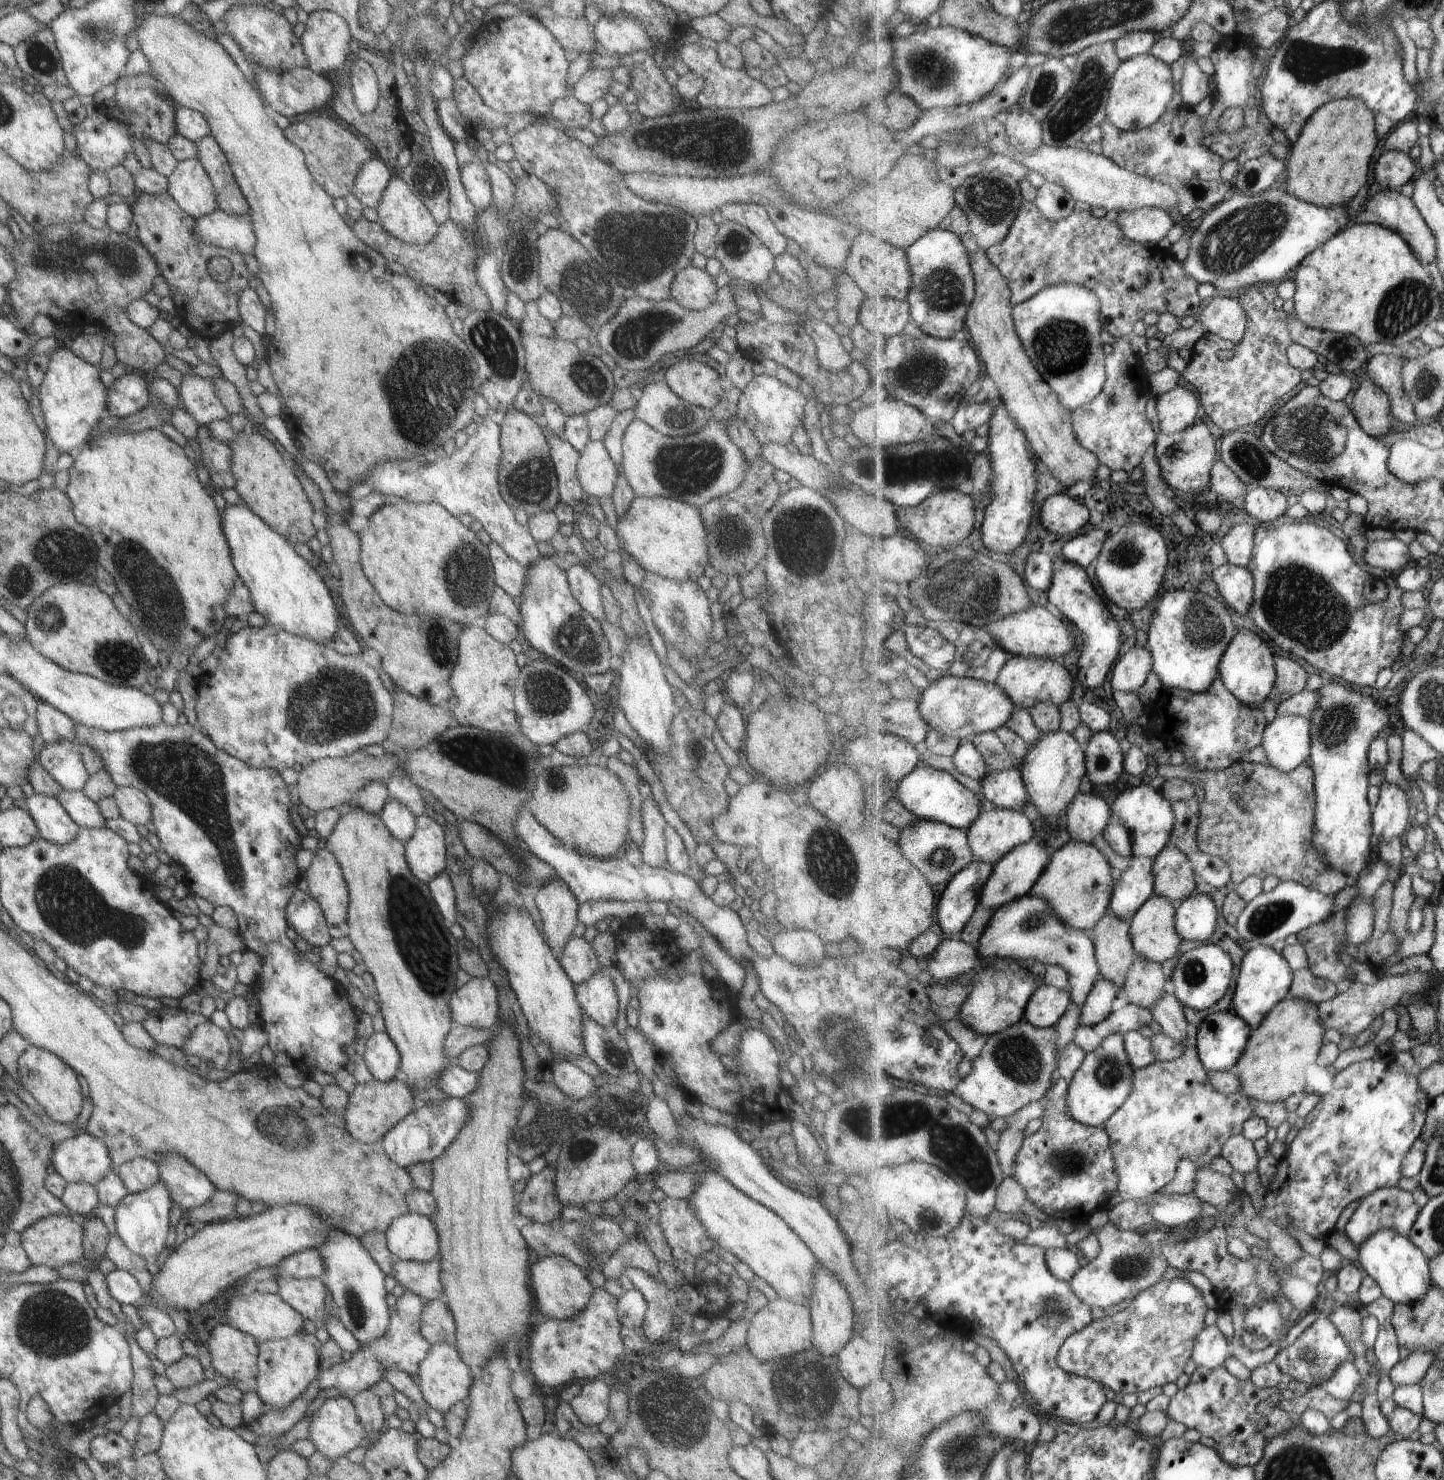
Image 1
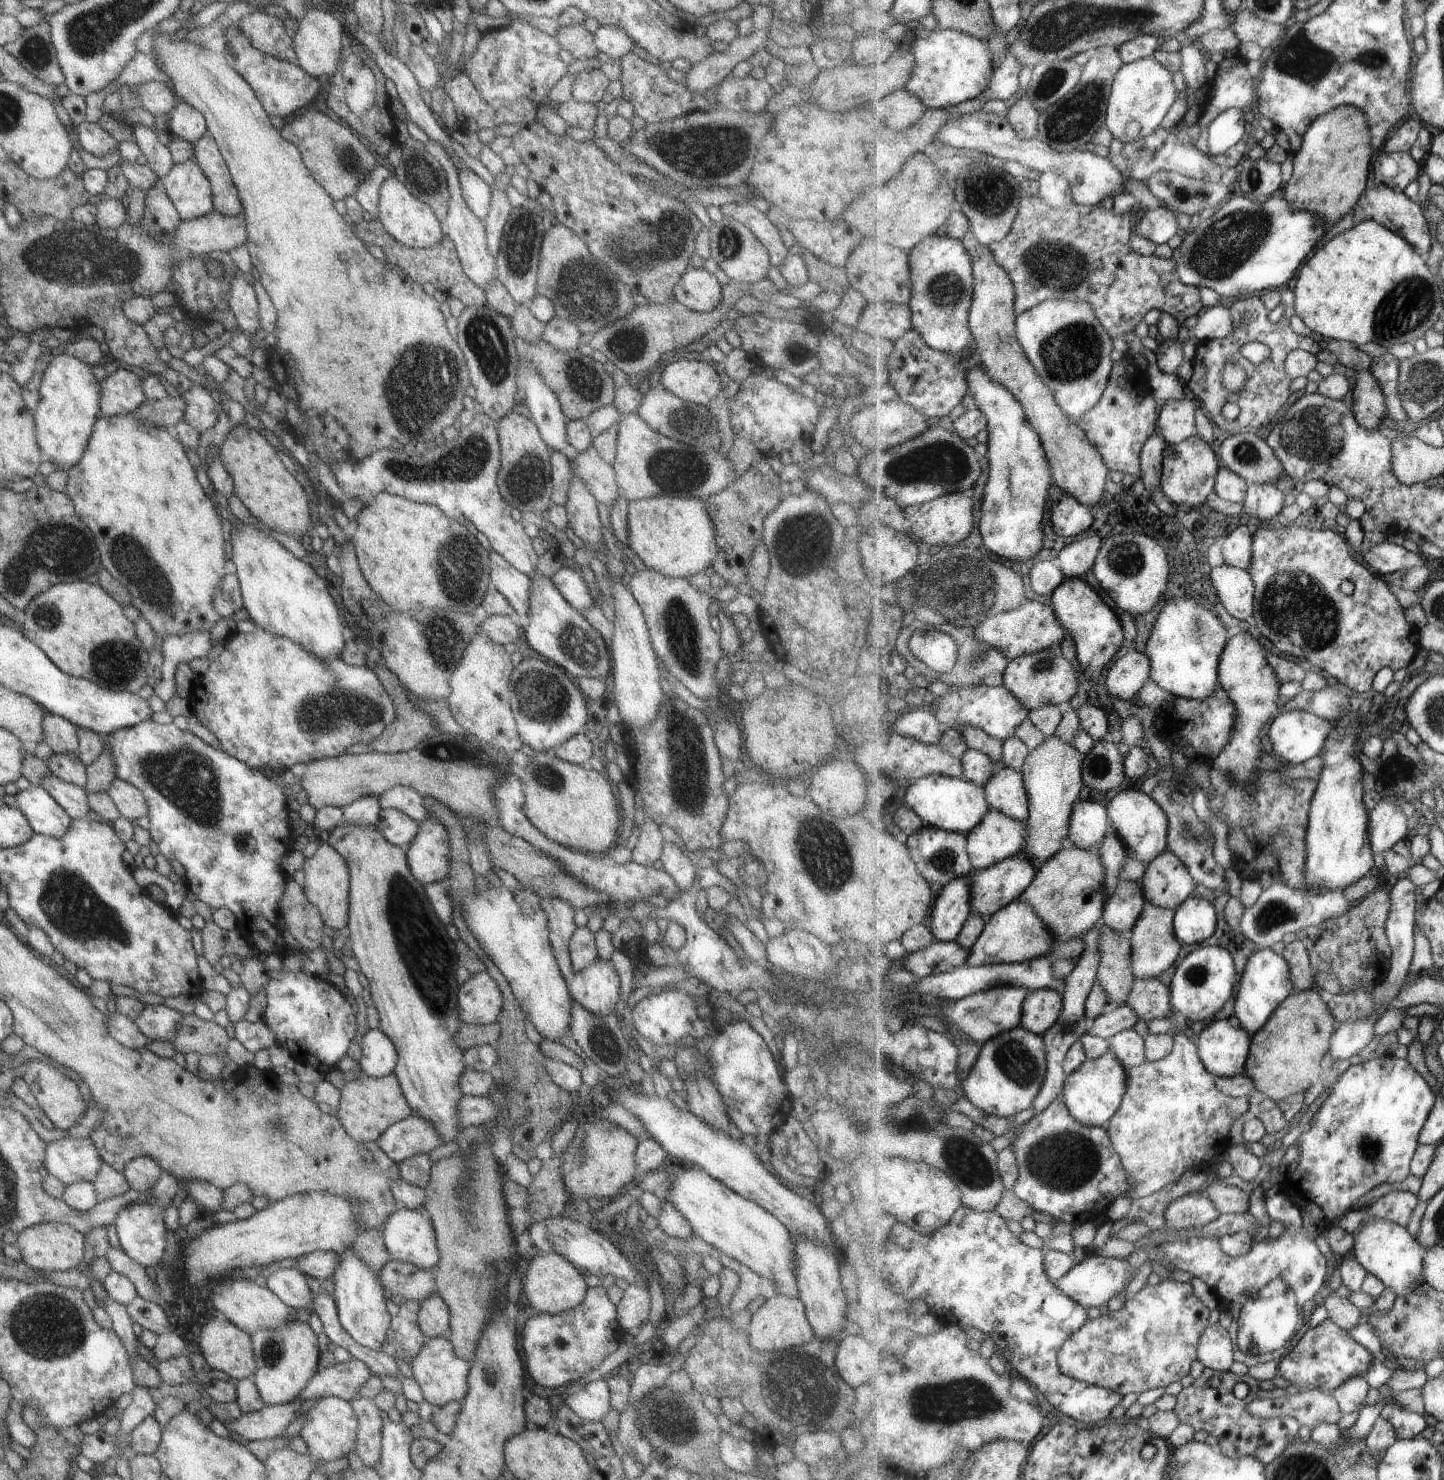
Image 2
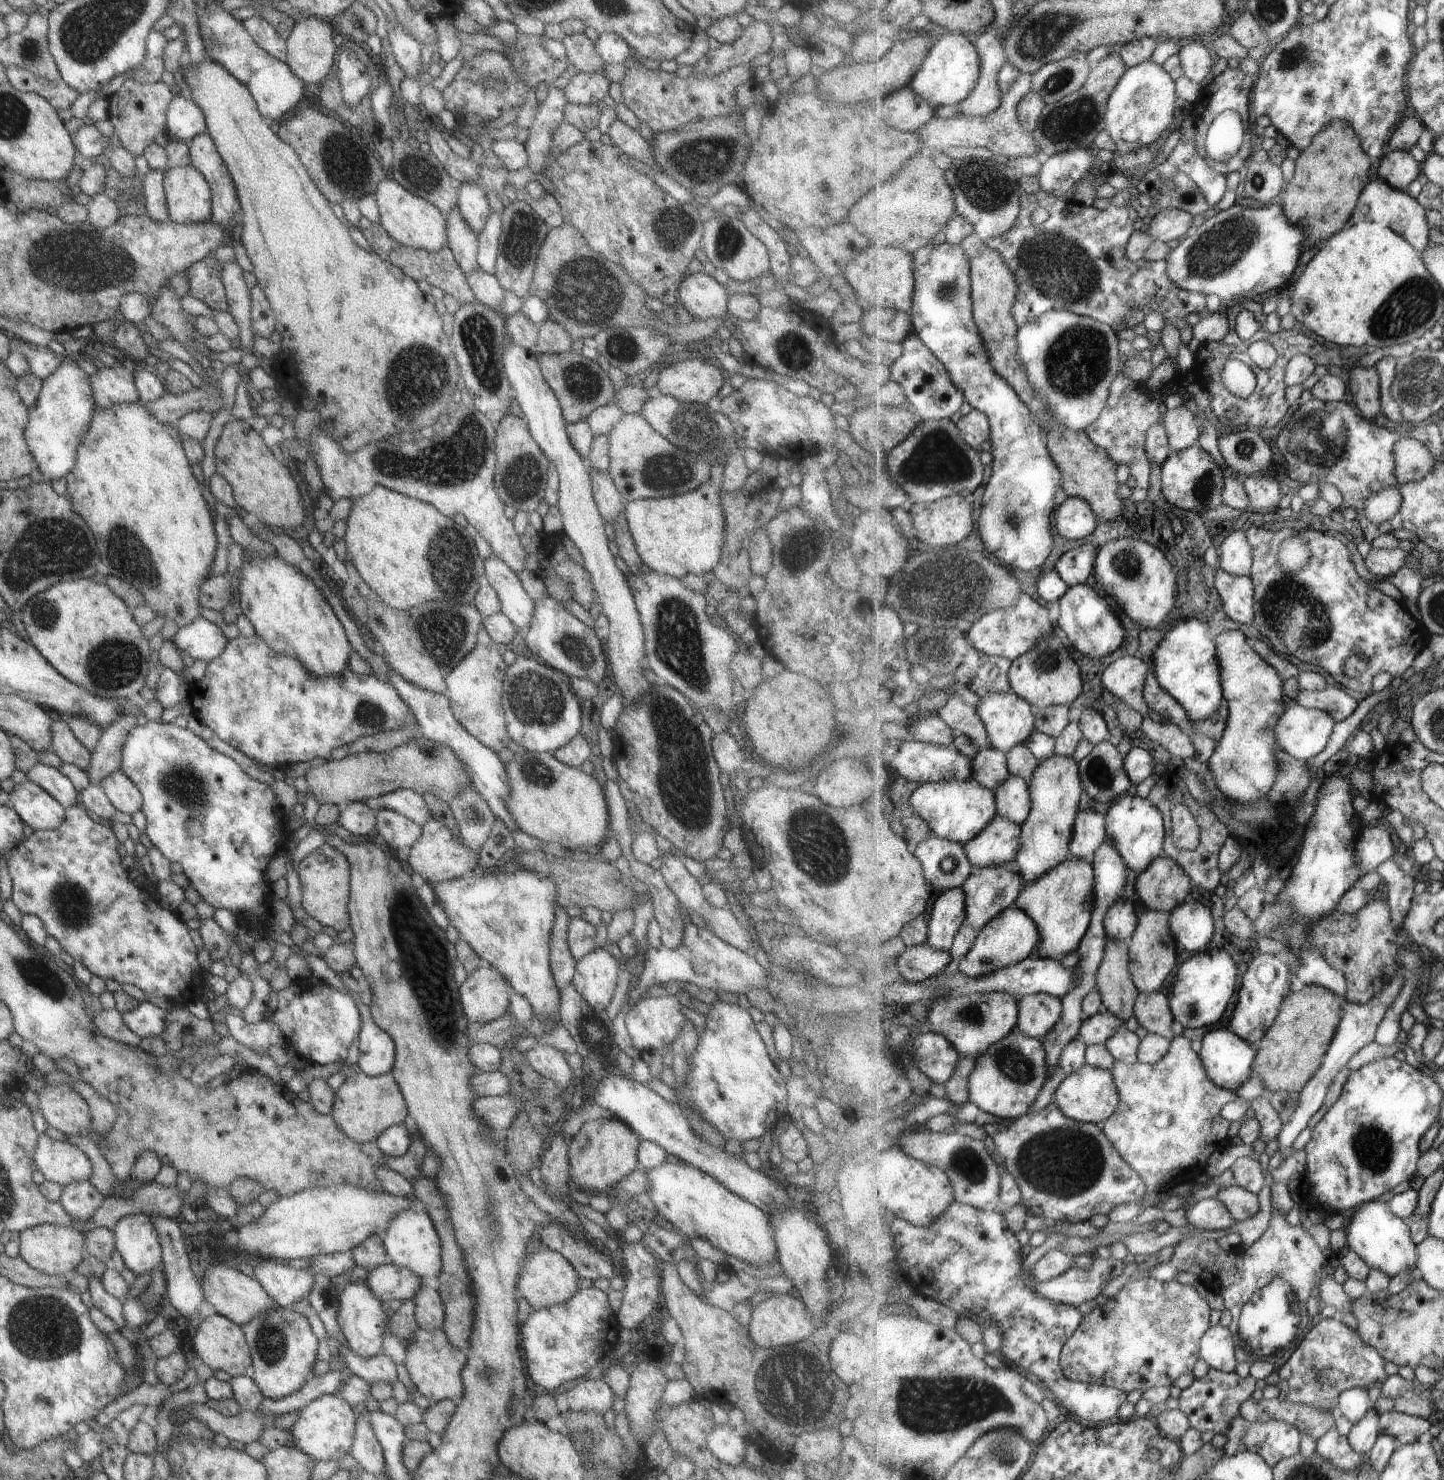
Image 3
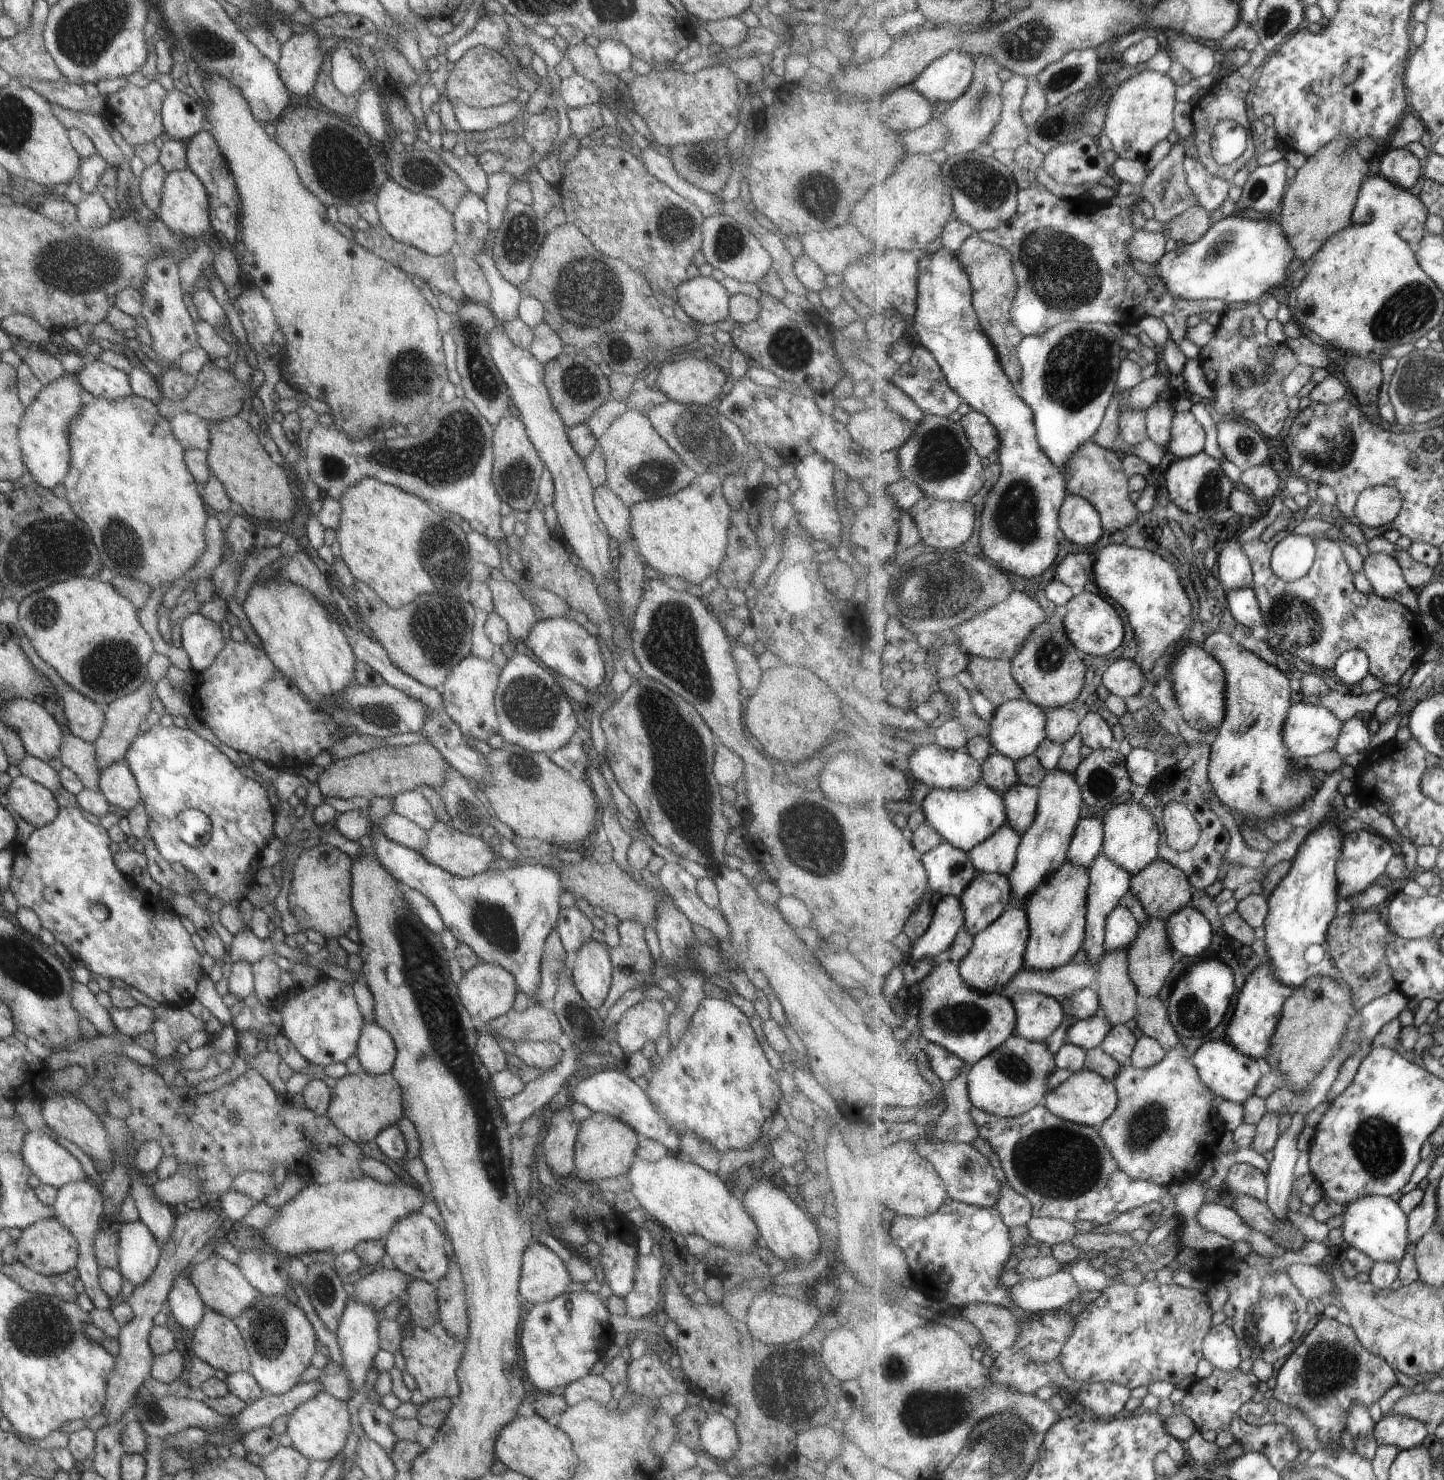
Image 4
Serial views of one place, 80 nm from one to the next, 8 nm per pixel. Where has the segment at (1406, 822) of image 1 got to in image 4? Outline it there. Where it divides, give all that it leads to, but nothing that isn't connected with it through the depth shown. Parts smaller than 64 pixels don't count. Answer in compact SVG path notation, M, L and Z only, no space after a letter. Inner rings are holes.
M1367 829L1351 831L1346 834L1344 847L1338 862L1336 873L1338 876L1339 890L1342 894L1341 905L1348 906L1349 909L1354 905L1352 902L1369 887L1375 885L1379 876L1386 874L1389 861L1398 853L1392 841L1380 833L1368 831Z

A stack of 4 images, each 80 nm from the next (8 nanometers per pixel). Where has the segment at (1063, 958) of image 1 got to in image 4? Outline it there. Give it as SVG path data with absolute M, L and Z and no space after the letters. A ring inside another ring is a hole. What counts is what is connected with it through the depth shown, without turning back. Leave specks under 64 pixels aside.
M1017 906L1007 908L992 925L976 934L972 951L959 962L960 973L964 981L973 989L983 991L984 993L1001 993L1000 990L1004 989L1004 986L1020 972L1020 968L1025 966L1029 937L1030 924L1025 908Z

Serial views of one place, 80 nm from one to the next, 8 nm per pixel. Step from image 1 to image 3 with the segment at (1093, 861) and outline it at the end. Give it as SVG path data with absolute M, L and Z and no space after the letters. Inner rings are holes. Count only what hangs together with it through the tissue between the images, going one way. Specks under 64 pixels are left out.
M1075 856L1023 886L1016 904L1038 922L1041 944L1035 954L1061 960L1063 956L1077 952L1092 924L1092 914L1096 906L1095 888L1096 866L1087 859Z

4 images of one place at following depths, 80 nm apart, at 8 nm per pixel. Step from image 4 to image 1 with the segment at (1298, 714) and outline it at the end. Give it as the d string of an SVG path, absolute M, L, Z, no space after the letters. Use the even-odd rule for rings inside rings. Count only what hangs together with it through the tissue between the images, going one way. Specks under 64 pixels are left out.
M1301 715L1275 716L1261 734L1261 745L1271 770L1295 770L1309 760L1312 749L1312 724Z

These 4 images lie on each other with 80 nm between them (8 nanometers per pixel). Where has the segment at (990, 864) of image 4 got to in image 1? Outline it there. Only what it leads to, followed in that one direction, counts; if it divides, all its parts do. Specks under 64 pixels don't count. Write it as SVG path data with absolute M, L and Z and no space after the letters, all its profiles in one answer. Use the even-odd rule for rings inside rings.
M1013 809L985 810L968 828L975 858L994 865L1035 836L1035 827L1027 815Z

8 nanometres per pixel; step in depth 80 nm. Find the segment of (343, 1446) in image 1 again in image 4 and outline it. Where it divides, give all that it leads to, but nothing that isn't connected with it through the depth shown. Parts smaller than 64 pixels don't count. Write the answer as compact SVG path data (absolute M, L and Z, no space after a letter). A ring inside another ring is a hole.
M319 1391L313 1398L298 1404L288 1415L286 1422L287 1436L291 1439L293 1447L301 1456L307 1460L333 1459L341 1449L349 1432L351 1420L347 1414L347 1406L342 1400Z

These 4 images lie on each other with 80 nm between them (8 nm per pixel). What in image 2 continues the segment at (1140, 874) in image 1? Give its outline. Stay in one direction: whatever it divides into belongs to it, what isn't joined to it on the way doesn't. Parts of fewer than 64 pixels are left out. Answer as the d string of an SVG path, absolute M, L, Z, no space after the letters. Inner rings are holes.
M1120 880L1113 896L1105 903L1101 922L1131 934L1147 901L1143 884Z

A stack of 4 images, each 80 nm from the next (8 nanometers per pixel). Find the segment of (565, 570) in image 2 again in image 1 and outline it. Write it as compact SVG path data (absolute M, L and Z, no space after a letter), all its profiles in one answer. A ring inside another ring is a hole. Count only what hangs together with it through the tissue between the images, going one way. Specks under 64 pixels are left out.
M573 565L565 571L573 598L579 603L581 610L584 610L594 619L603 621L605 612L599 596L599 586L603 584L595 578L589 569L581 565Z

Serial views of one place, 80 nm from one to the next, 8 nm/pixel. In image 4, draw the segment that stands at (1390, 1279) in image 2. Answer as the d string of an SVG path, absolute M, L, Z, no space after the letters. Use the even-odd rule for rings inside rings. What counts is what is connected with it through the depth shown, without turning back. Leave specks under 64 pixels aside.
M1362 1195L1345 1208L1341 1228L1349 1247L1368 1254L1376 1262L1397 1263L1403 1260L1409 1244L1413 1242L1409 1236L1408 1214L1400 1206L1397 1197Z

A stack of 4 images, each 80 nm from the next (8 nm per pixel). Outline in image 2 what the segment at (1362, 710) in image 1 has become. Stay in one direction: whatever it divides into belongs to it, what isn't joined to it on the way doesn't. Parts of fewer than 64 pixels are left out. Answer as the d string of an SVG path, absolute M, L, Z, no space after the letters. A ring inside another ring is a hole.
M1353 707L1352 711L1343 711L1329 720L1334 727L1320 752L1322 768L1316 793L1312 798L1306 836L1308 857L1305 876L1308 891L1312 893L1342 891L1359 882L1376 866L1369 834L1371 812L1367 810L1363 793L1365 770L1361 764L1362 744L1359 742L1365 726L1370 732L1372 727L1357 714L1356 709Z

